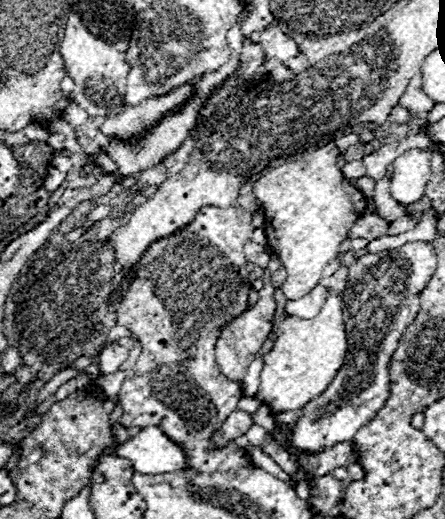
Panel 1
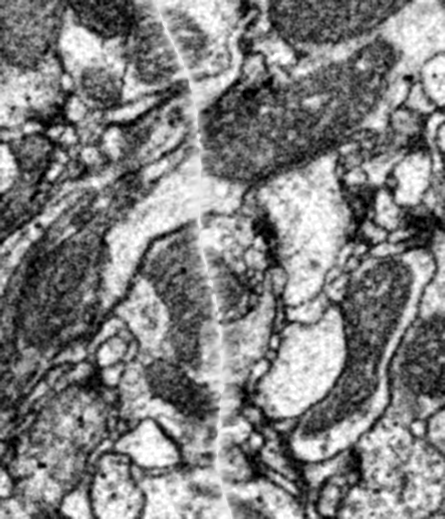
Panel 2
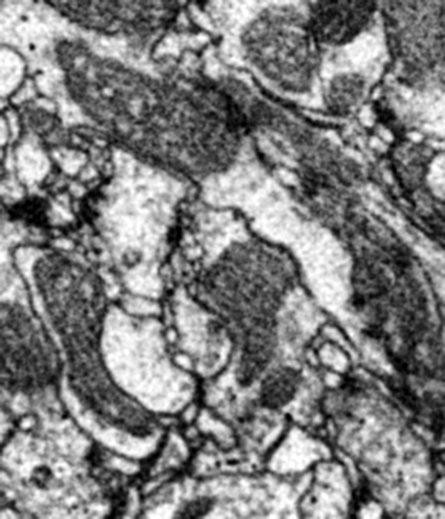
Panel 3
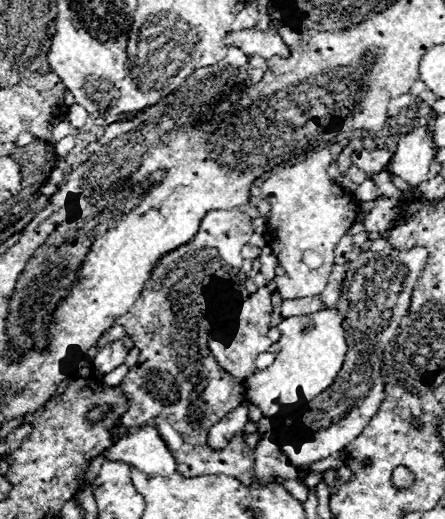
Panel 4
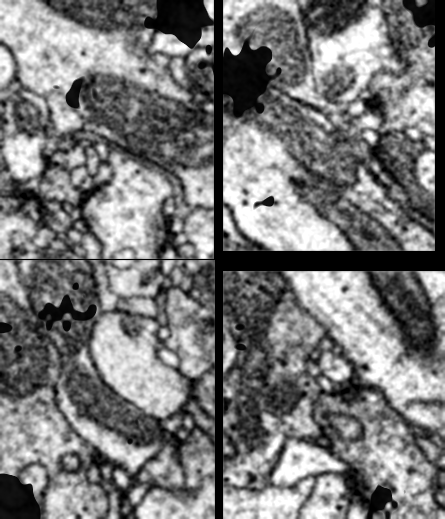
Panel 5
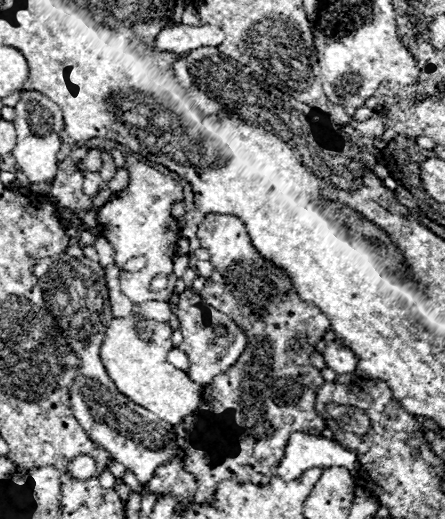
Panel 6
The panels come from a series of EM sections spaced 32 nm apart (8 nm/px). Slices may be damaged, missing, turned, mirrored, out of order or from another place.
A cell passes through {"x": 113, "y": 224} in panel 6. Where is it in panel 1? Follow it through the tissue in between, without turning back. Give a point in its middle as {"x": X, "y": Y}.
{"x": 308, "y": 207}

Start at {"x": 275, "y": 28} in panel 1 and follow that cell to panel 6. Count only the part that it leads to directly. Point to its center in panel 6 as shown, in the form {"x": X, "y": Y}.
{"x": 183, "y": 40}

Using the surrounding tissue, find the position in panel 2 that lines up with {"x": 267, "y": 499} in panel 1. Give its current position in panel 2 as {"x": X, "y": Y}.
{"x": 268, "y": 505}

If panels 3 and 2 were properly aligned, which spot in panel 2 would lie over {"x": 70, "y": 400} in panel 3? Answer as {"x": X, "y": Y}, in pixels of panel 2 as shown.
{"x": 375, "y": 406}

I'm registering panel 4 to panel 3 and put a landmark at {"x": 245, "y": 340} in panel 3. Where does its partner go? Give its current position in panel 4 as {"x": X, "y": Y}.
{"x": 199, "y": 340}

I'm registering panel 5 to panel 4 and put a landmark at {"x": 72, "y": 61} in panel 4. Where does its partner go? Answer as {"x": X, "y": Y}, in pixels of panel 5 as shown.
{"x": 362, "y": 52}

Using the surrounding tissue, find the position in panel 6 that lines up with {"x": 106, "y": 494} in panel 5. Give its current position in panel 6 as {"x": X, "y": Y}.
{"x": 118, "y": 498}

